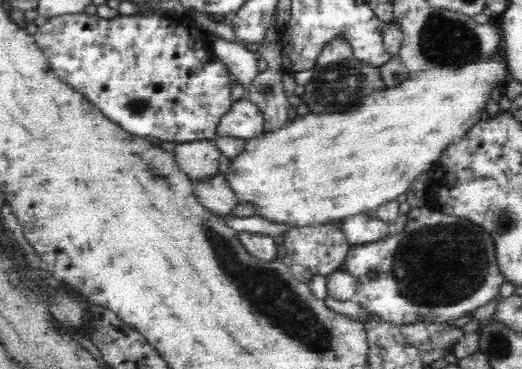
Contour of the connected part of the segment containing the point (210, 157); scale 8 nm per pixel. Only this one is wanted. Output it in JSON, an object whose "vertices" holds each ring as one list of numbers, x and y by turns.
{"vertices":[[208,140,180,142,174,148,179,168,190,179,209,179,219,172,219,148]]}

